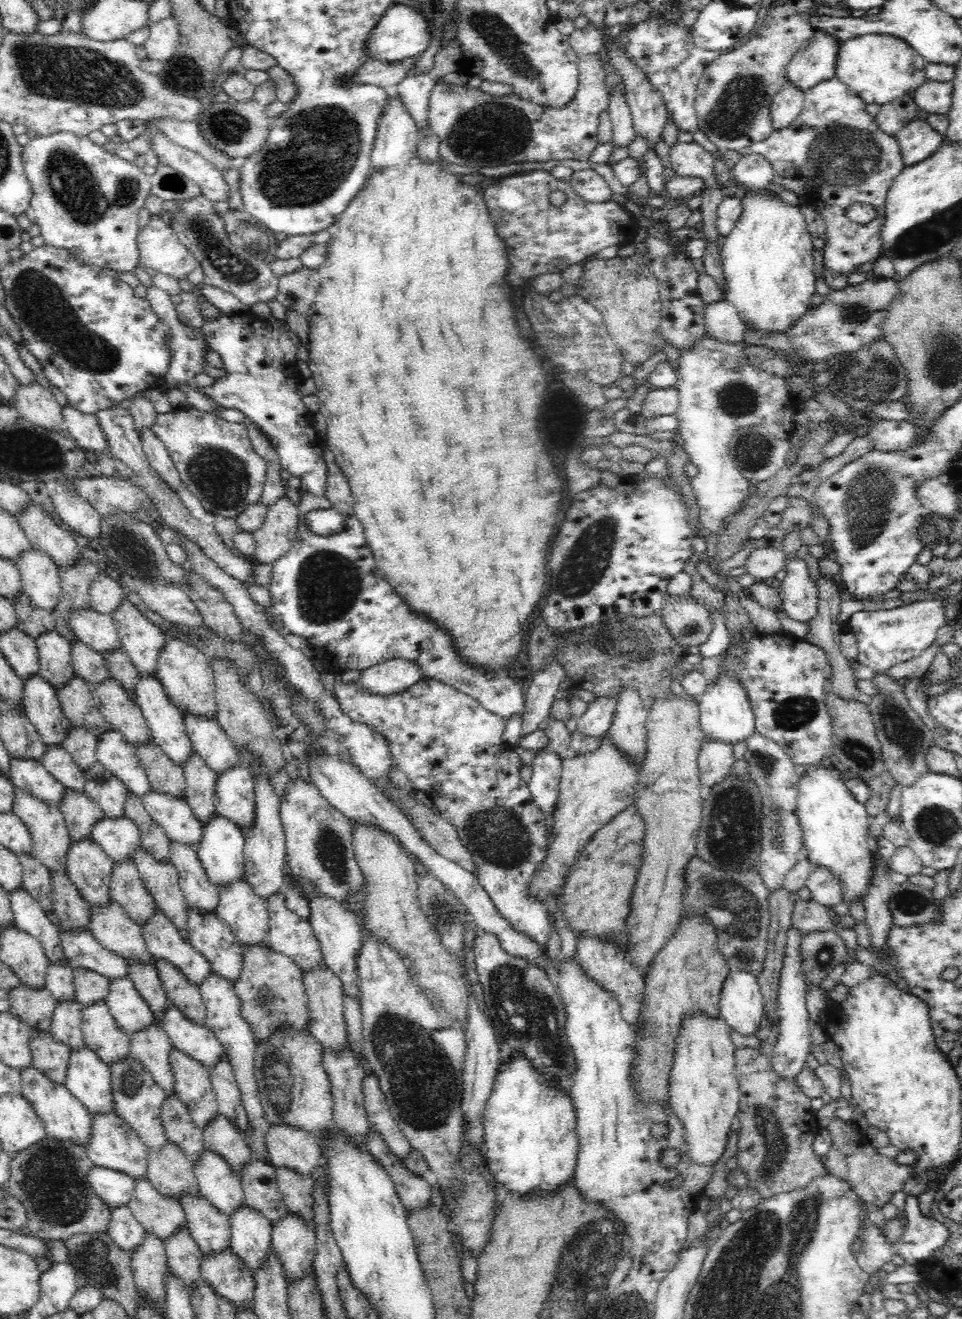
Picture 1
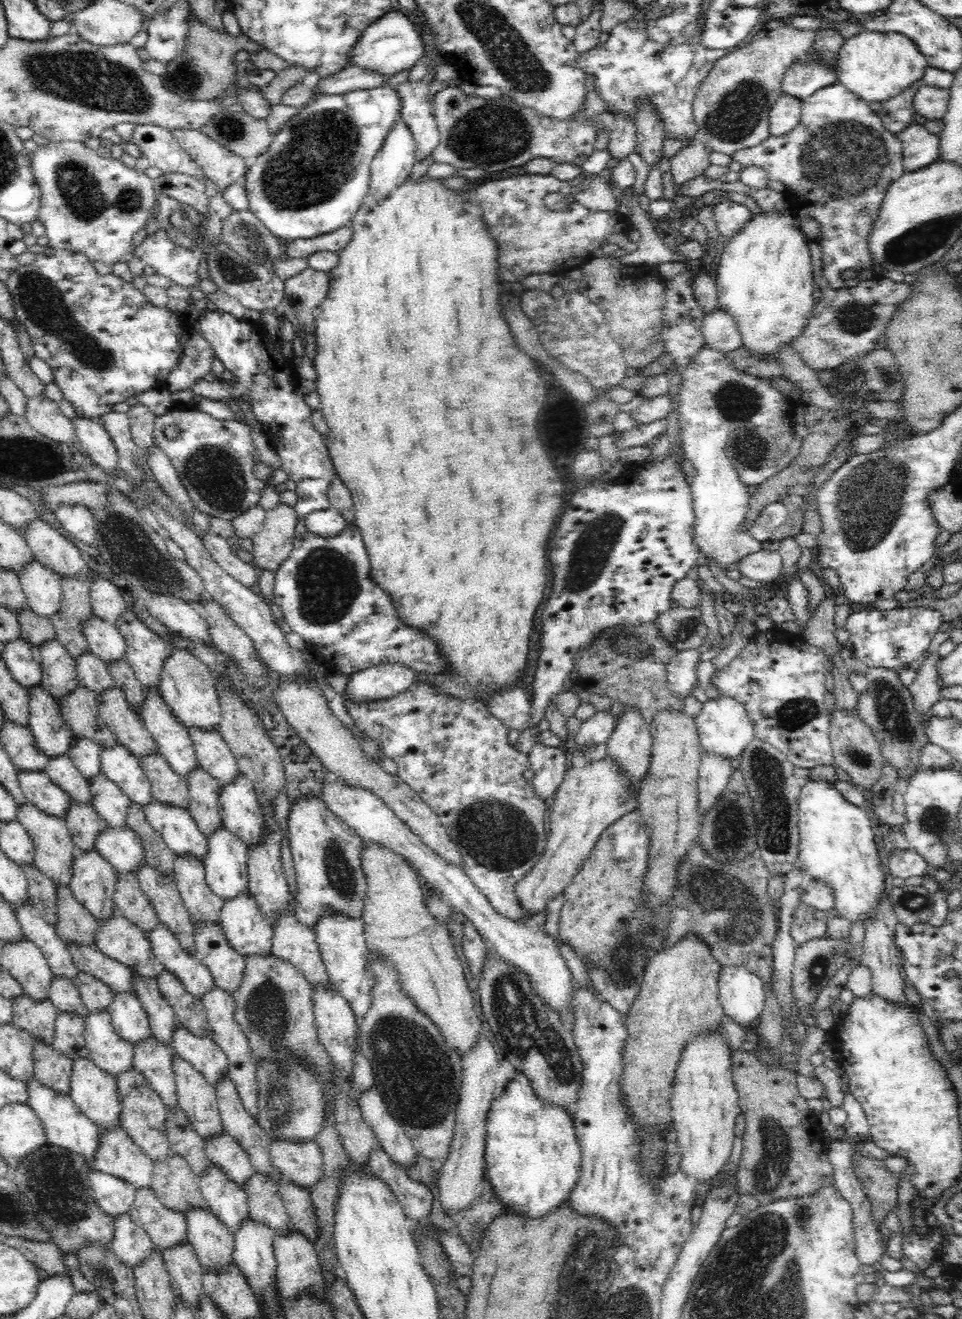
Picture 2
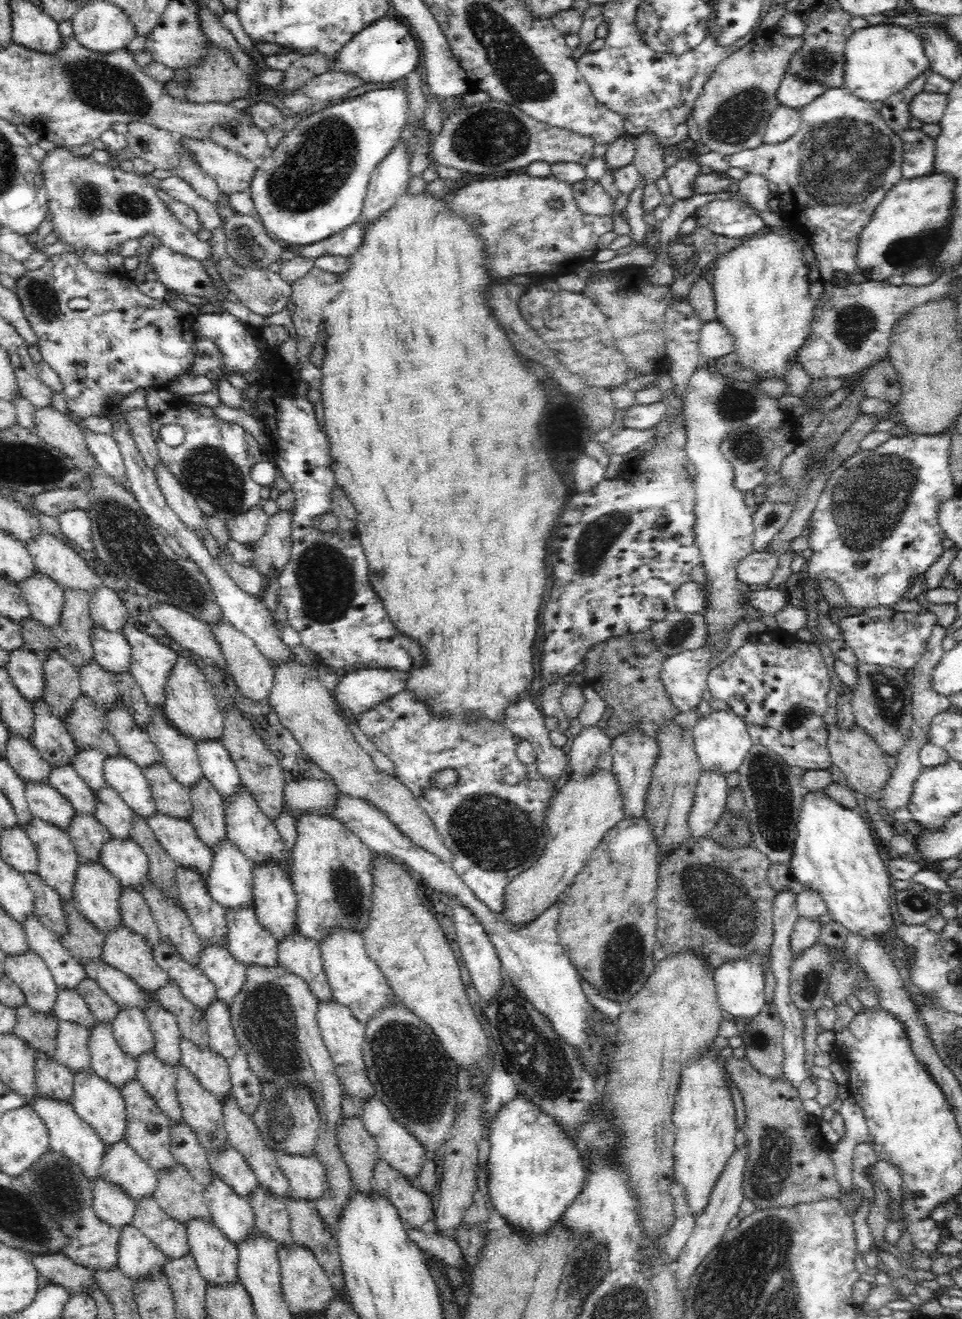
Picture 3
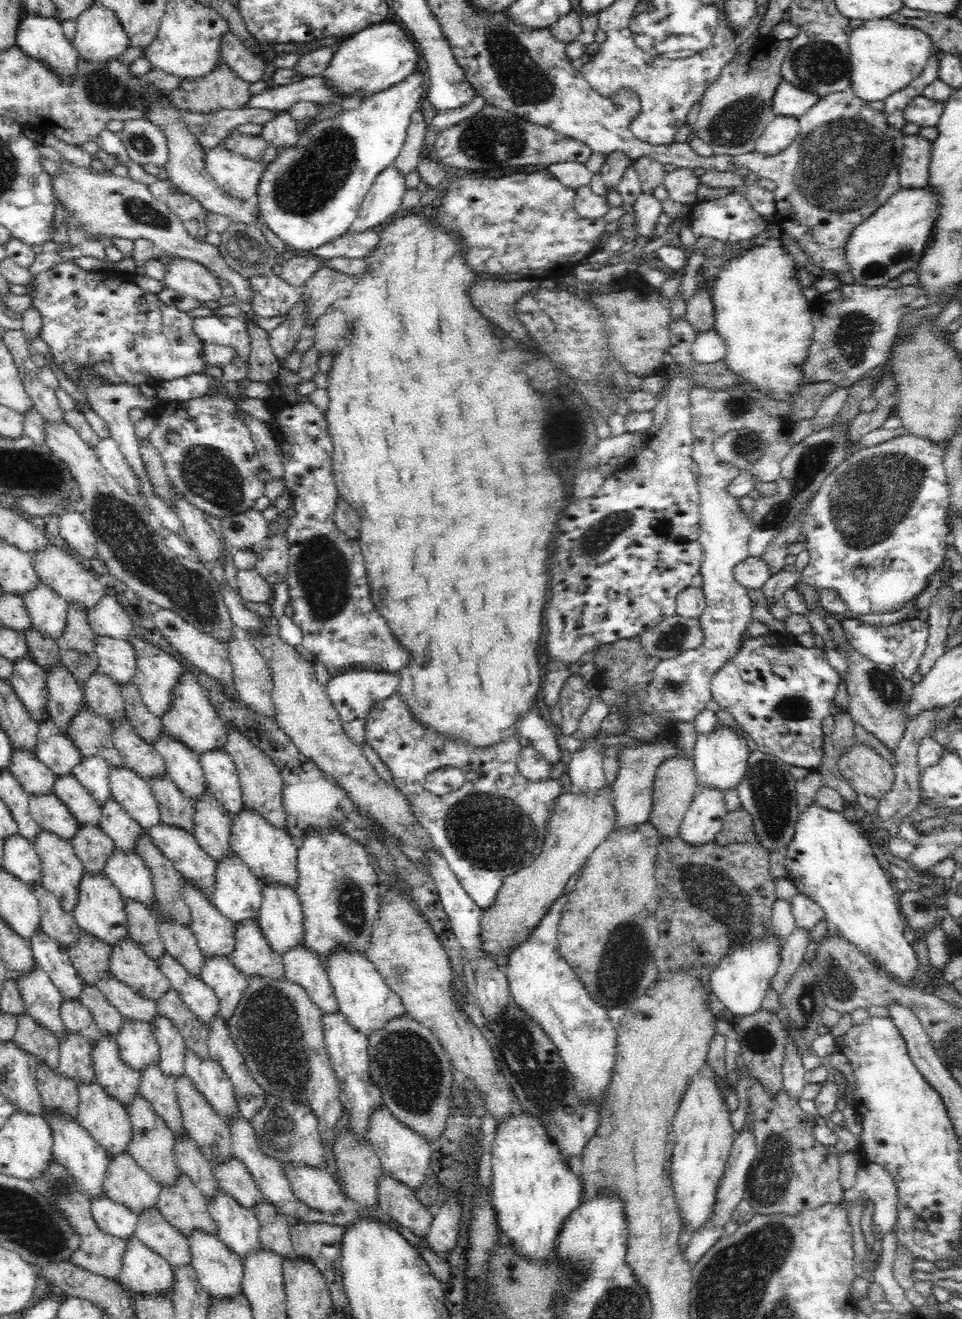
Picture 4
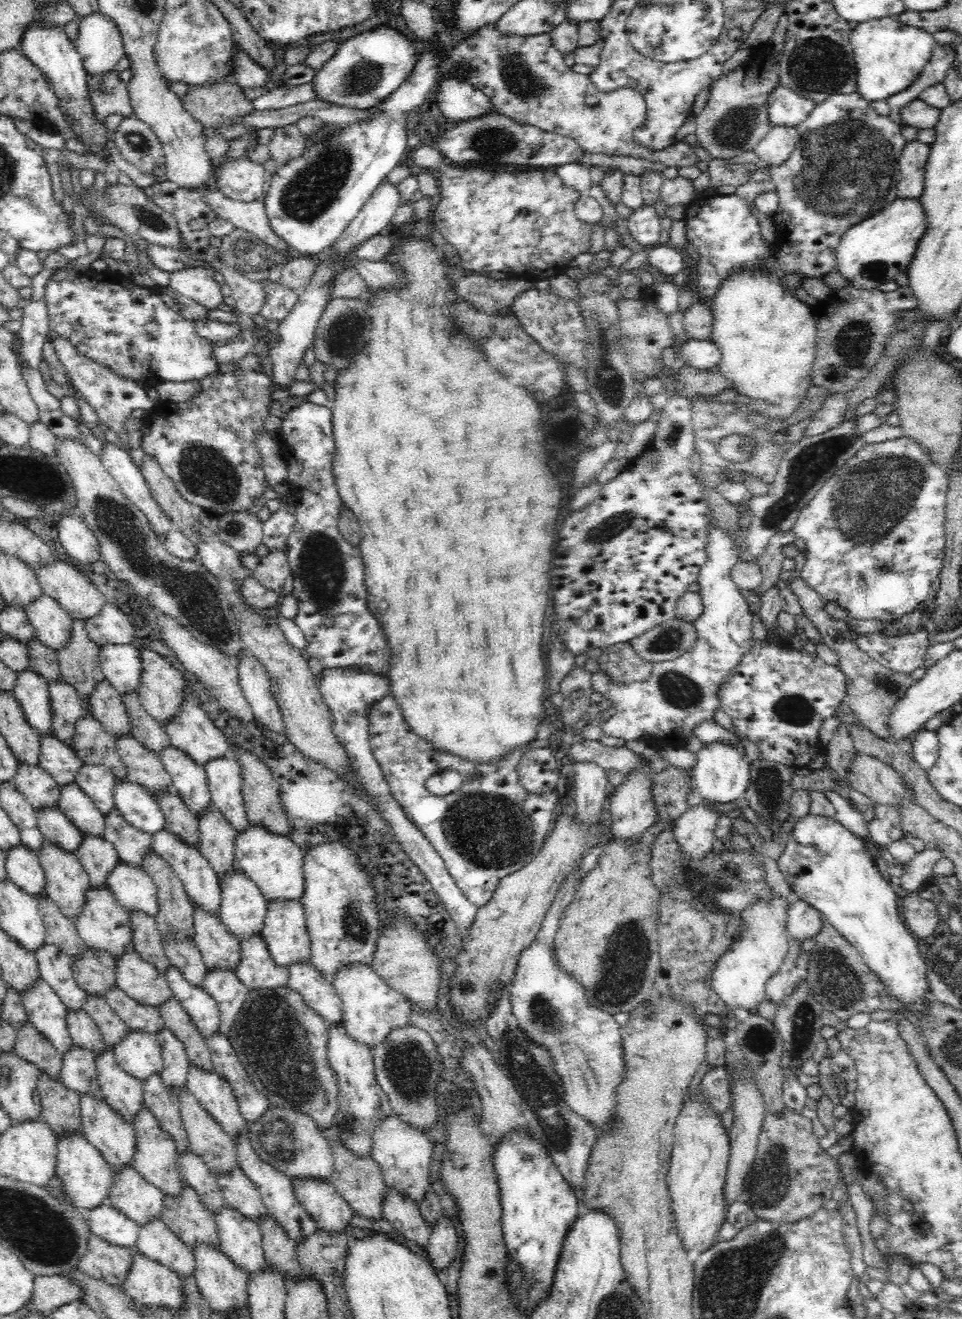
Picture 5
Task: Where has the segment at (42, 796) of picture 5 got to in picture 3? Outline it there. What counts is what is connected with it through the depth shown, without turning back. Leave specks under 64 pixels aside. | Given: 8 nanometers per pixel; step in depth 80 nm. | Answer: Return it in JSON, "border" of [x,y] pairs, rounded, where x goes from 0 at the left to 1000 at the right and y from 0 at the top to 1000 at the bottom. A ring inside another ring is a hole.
{"border":[[[9,556],[3,573],[26,594],[29,592],[43,594],[51,591],[54,580],[42,573],[32,560]]]}

